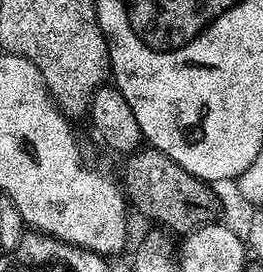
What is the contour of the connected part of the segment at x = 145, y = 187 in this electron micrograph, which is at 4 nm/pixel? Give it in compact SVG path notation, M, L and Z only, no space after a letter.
M143 145L128 154L126 161L123 186L134 210L136 207L141 214L155 220L152 222L177 235L192 233L199 225L212 220L211 215L217 207L212 188L174 163L163 151Z

